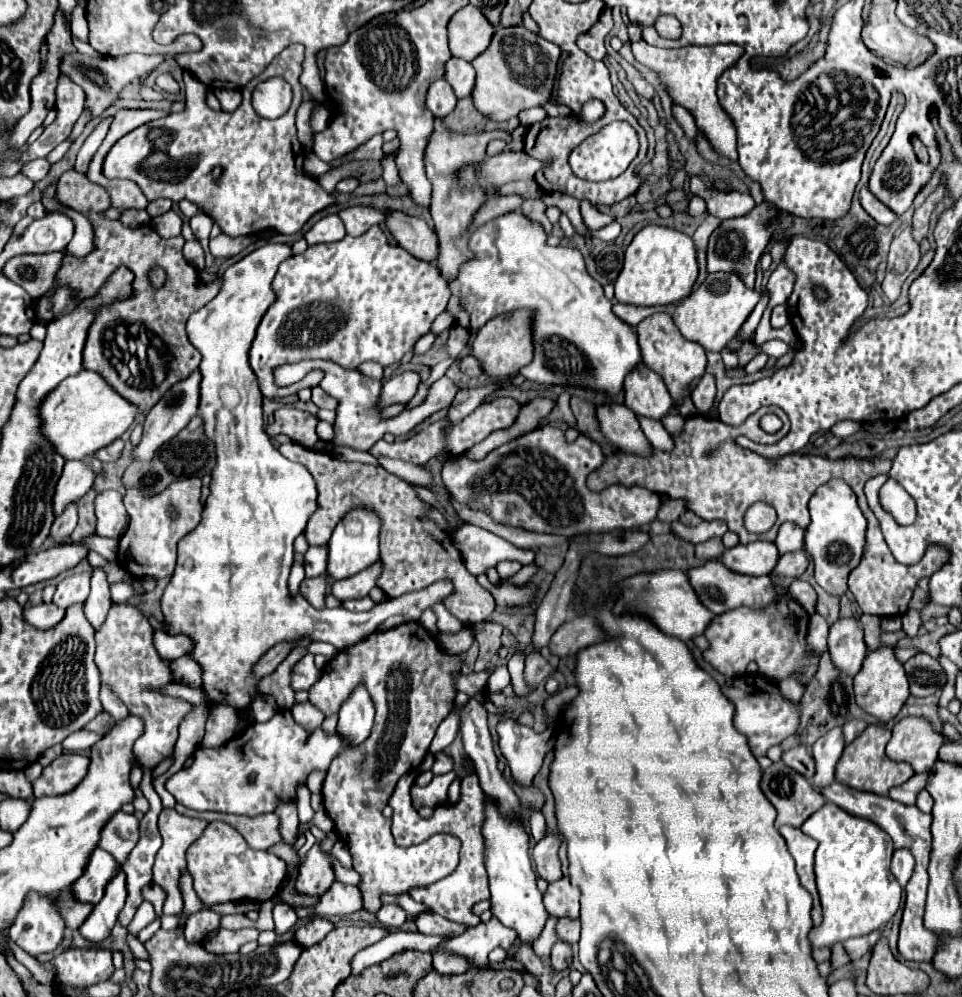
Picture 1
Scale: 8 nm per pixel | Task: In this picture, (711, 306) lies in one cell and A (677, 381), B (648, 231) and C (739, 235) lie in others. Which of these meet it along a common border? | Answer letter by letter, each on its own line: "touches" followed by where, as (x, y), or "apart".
A: touches (683, 335)
B: touches (685, 298)
C: touches (736, 274)

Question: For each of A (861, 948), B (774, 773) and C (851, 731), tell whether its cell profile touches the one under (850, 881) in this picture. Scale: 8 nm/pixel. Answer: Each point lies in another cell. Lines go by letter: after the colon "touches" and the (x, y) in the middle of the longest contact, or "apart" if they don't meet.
A: touches (862, 935)
B: touches (813, 813)
C: apart

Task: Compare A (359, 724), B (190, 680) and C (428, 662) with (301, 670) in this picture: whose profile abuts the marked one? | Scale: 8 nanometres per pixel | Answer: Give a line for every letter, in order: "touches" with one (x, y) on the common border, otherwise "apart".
A: apart
B: apart
C: touches (317, 680)

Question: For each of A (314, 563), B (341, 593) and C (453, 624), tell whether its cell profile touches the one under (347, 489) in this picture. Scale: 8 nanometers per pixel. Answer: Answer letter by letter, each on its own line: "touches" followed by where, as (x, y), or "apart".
A: touches (318, 545)
B: touches (381, 570)
C: touches (452, 613)

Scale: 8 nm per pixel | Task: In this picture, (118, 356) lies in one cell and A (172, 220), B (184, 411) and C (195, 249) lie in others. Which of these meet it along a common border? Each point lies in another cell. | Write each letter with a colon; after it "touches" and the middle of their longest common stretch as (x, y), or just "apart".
A: touches (160, 235)
B: touches (171, 387)
C: touches (187, 260)

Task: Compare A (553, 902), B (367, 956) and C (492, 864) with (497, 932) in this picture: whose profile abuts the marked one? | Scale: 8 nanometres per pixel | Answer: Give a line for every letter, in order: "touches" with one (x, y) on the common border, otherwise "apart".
A: apart
B: touches (443, 942)
C: touches (505, 925)

